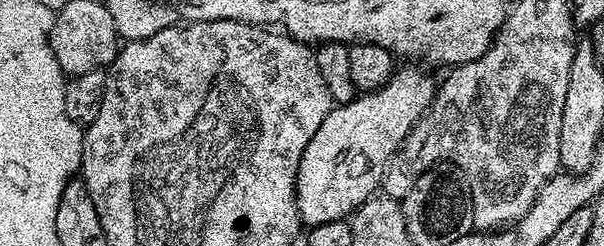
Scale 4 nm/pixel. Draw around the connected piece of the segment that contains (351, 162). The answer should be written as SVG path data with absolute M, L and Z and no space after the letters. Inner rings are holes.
M420 66L408 67L412 68L397 67L382 87L357 94L349 104L336 104L330 114L322 118L322 126L318 126L314 138L306 142L306 150L296 171L296 208L300 212L301 225L311 226L351 217L377 191L378 185L384 179L384 167L400 149L401 142L408 137L416 121L424 115L425 108L436 96L437 81L432 81Z

